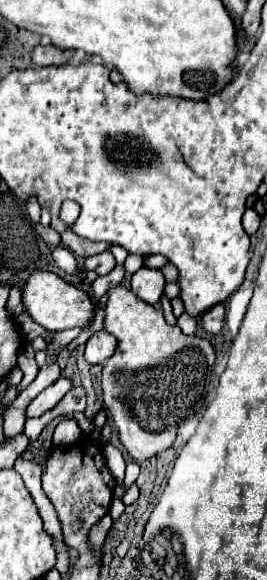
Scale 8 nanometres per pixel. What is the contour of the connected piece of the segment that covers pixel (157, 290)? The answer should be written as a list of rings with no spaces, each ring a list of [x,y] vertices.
[[[139,268],[139,272],[135,272],[131,276],[131,290],[137,298],[141,298],[147,304],[157,304],[161,294],[163,294],[163,286],[165,286],[165,278],[159,270],[153,268]]]

